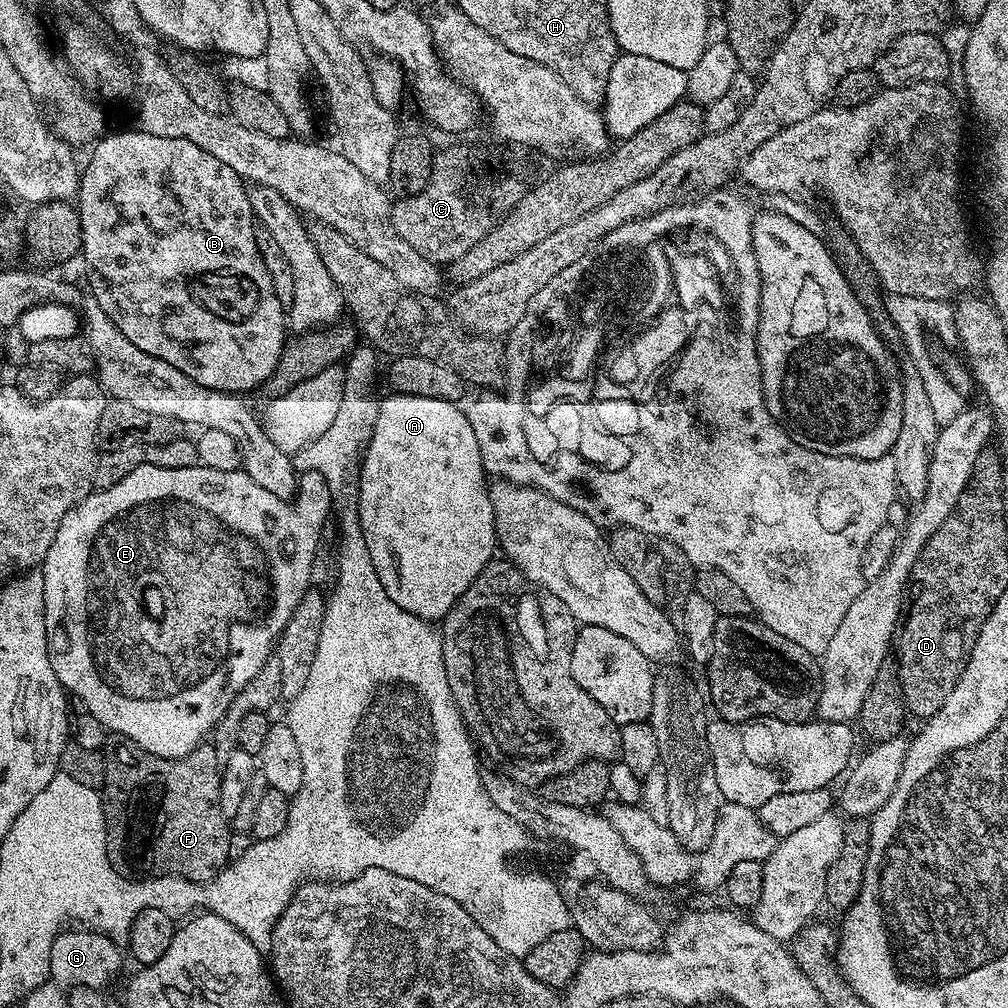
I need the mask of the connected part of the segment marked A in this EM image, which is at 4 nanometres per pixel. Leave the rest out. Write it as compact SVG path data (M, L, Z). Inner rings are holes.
M401 392L391 395L380 400L378 422L374 422L374 434L367 448L362 452L358 499L355 501L354 508L360 511L358 519L362 534L366 538L366 550L370 550L370 562L374 562L374 570L389 598L402 610L420 617L421 620L440 622L456 605L460 595L472 585L474 578L478 578L478 574L482 574L484 567L492 563L494 553L497 551L496 519L494 518L490 480L484 470L482 454L478 448L478 438L474 438L474 430L468 421L467 411L459 403L442 398L411 396Z

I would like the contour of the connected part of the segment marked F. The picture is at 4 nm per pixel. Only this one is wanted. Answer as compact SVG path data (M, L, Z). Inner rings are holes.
M115 734L109 735L105 739L102 749L104 758L104 787L102 789L102 799L104 801L104 817L106 818L106 846L108 847L108 860L113 868L119 872L131 874L136 878L147 878L149 876L181 876L187 880L193 880L199 884L207 884L213 880L222 869L229 867L230 840L233 829L230 822L222 814L220 805L220 770L222 762L218 758L216 748L211 742L198 745L190 754L175 760L174 758L158 758L158 754L150 754L145 748L139 748L133 740L127 740L125 736Z

